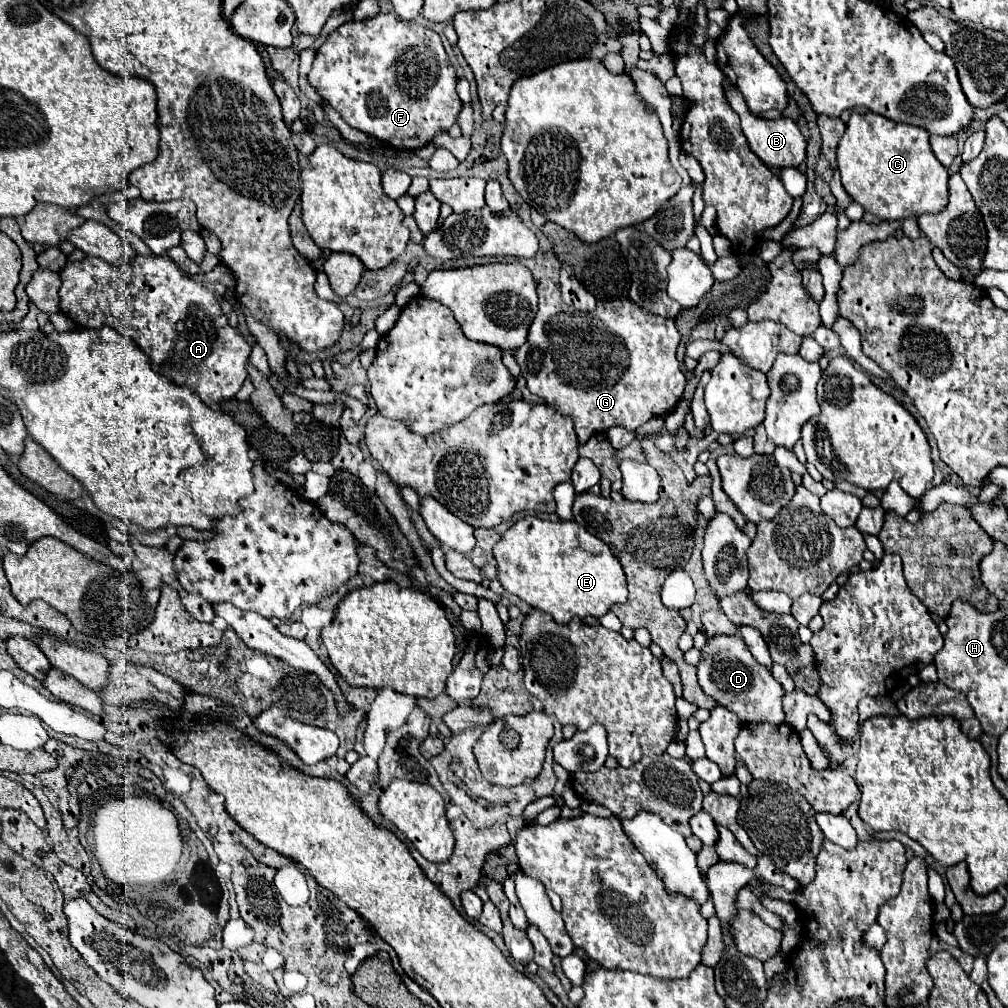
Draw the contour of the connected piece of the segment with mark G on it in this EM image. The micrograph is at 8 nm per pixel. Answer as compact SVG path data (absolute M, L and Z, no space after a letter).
M543 278L537 284L539 310L529 328L527 342L513 352L521 374L527 380L531 394L543 398L549 406L573 418L579 444L585 444L593 434L603 432L615 424L627 430L637 430L655 416L669 414L683 396L685 376L675 358L679 346L679 332L675 320L645 312L639 302L629 298L605 300L597 304L595 312L575 312L561 300L559 284Z

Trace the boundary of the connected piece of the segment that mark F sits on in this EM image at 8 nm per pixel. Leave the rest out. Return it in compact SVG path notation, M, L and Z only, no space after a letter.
M381 12L369 20L341 24L319 48L307 80L351 128L397 150L417 150L429 144L437 132L447 132L457 124L457 114L463 108L455 90L457 74L451 62L447 62L439 34L429 26L401 20L395 14Z

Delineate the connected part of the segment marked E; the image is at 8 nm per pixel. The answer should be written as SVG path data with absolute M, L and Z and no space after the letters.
M525 516L501 536L493 556L503 588L533 608L551 614L557 624L567 624L575 614L599 618L613 604L627 600L625 572L615 554L573 520L549 522Z

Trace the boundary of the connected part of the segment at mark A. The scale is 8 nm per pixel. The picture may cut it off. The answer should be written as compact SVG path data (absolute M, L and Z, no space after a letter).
M85 256L77 262L67 262L61 274L61 312L67 314L73 322L85 328L101 328L111 326L119 330L123 336L131 338L149 358L155 372L163 374L171 382L193 390L207 406L233 398L247 374L247 360L251 354L251 344L243 338L243 334L229 326L227 316L221 312L221 306L215 294L201 282L191 280L187 274L179 270L179 266L169 256L131 256L115 266L101 258Z

